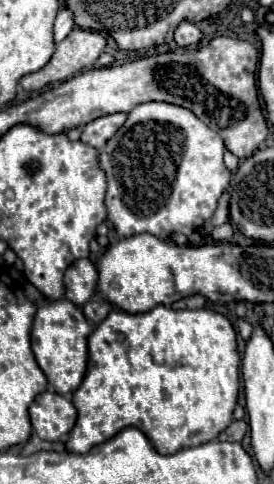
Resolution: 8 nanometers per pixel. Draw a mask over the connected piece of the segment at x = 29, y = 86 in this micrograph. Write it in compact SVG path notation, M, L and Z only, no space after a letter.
M75 27L61 43L55 45L51 61L21 79L21 87L27 91L39 91L49 83L65 81L81 69L93 69L99 55L105 51L105 35L89 29Z

